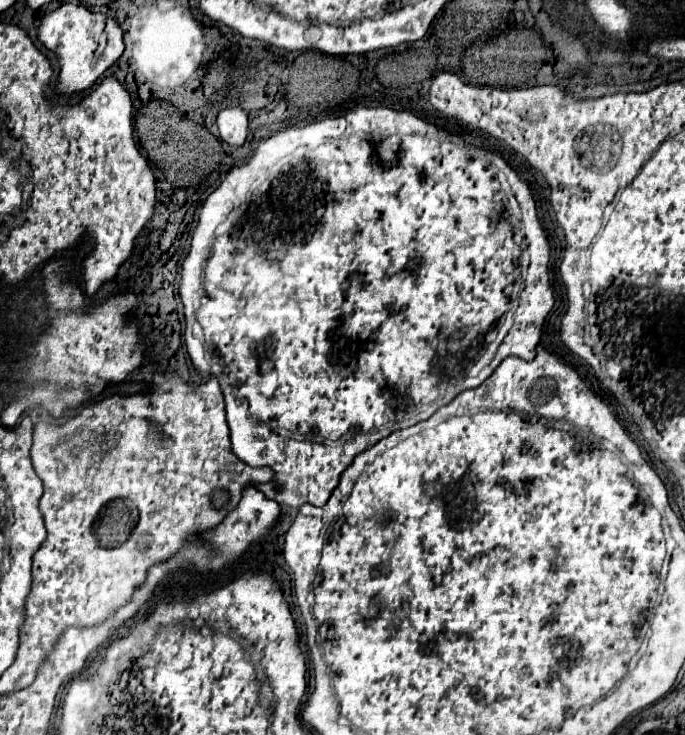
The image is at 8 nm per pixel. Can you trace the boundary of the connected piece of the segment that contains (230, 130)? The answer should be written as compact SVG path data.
M223 108L217 114L217 128L223 142L229 146L241 146L247 138L247 114L241 108Z

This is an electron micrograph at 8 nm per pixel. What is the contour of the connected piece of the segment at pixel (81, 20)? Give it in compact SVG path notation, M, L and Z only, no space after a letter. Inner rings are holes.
M63 4L61 8L45 14L37 30L39 42L55 52L59 62L59 76L55 90L59 94L75 94L91 88L97 78L111 68L123 54L123 32L115 20L105 14L93 14L85 6Z

